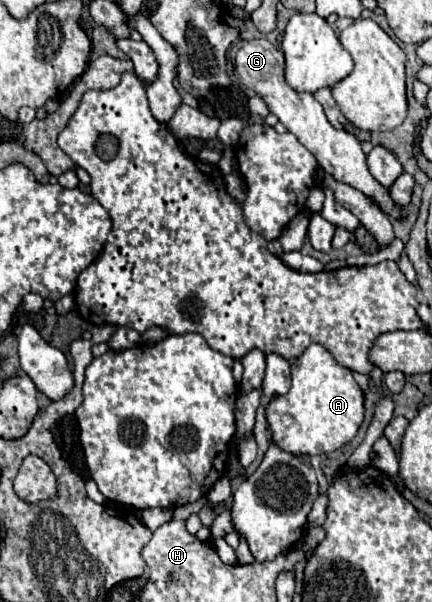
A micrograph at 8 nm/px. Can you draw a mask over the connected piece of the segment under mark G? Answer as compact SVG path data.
M266 38L240 40L238 50L236 50L236 58L234 58L234 72L246 88L254 90L266 102L268 110L278 116L278 120L286 126L286 130L292 132L314 154L314 158L318 160L322 170L330 172L336 180L358 188L368 198L376 200L376 204L380 206L382 212L396 216L396 218L402 218L402 208L398 208L390 200L390 194L370 176L368 166L366 166L366 154L362 152L358 138L354 138L346 130L330 128L330 122L326 120L320 102L312 94L294 92L286 84L286 80L284 80L284 54L280 48L276 48Z

